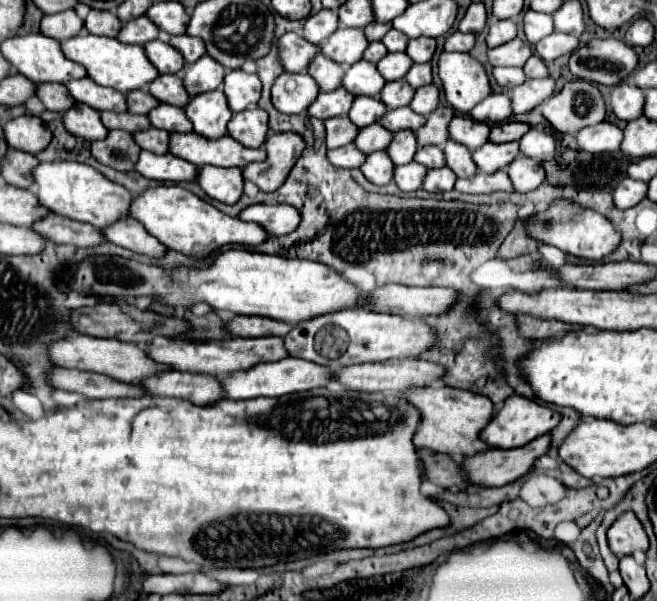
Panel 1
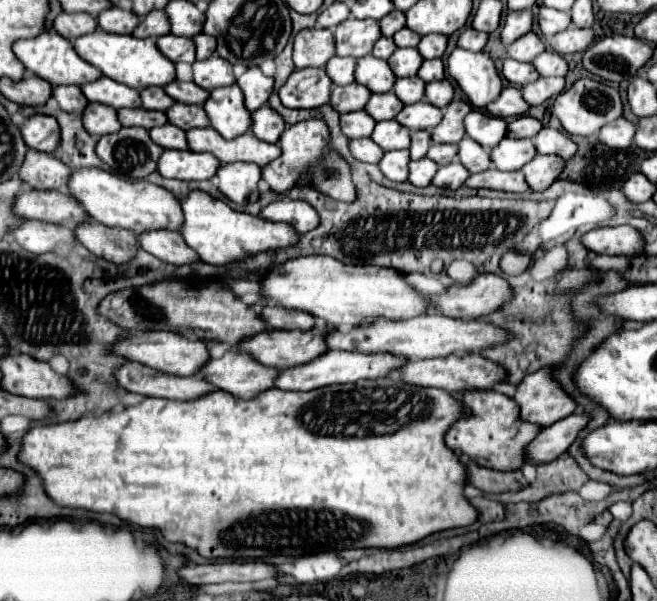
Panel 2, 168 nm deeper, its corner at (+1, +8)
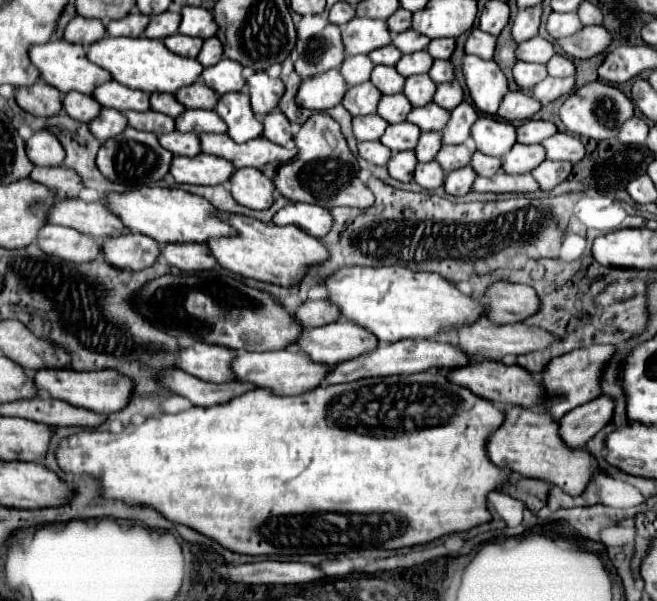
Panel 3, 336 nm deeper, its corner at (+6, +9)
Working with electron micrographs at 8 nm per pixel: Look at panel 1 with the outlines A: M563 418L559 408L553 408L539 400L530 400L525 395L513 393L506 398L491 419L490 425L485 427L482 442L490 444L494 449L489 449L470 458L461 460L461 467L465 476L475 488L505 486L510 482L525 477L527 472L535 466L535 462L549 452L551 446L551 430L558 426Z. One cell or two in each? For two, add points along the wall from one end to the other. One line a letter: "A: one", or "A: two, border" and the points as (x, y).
A: two, border (548, 433), (539, 435), (516, 447), (494, 448)

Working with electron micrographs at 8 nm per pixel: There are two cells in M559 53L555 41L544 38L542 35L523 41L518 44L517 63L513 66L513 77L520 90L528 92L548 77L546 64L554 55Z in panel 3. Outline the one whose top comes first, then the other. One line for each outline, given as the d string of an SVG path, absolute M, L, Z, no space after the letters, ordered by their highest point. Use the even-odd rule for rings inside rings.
M537 34L537 36L518 44L516 56L521 61L547 64L558 53L559 49L557 49L555 41Z
M518 60L513 66L513 77L515 83L519 85L520 90L528 92L543 81L543 79L548 77L548 71L546 69L546 64L532 63Z

